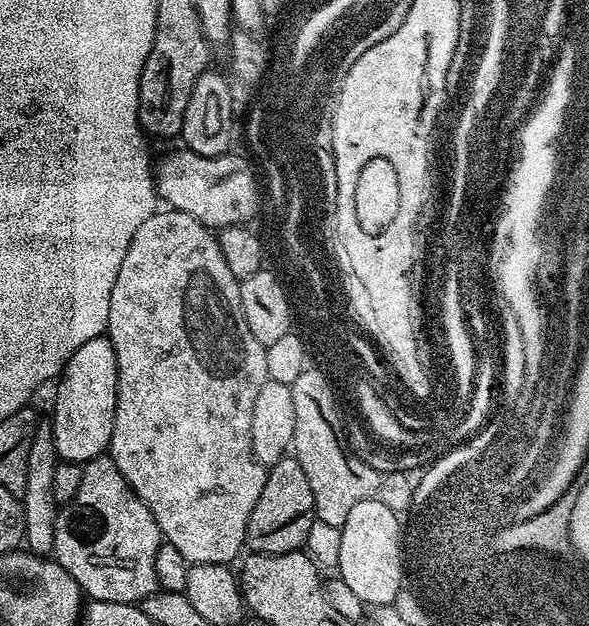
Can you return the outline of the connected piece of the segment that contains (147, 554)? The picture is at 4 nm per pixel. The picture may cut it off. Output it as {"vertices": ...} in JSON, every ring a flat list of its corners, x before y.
{"vertices":[[103,455,82,465,80,488,67,505,61,506,54,532,53,560,58,562,82,589,90,601,107,601,133,605,148,595,159,592,156,579,156,551,164,544,164,538,152,511,128,487,120,467,109,455]]}

